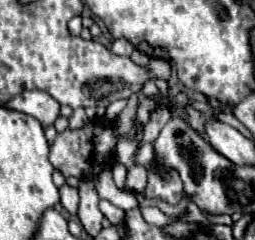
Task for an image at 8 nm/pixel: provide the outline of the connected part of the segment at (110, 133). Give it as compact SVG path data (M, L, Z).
M97 119L97 121L87 121L83 127L79 129L65 129L61 133L57 133L53 145L51 145L51 155L49 161L51 165L63 175L63 177L89 177L95 179L103 169L111 167L111 157L115 153L115 145L119 141L119 131L115 121L105 121L105 119Z

